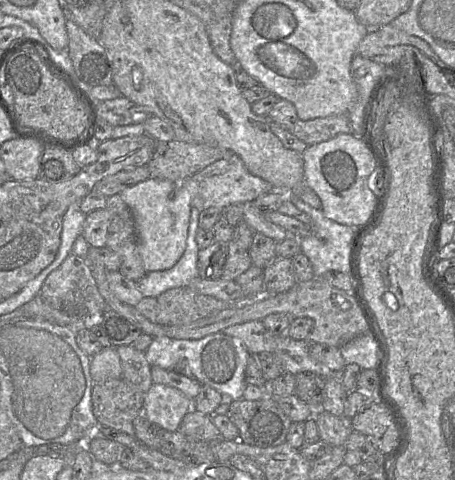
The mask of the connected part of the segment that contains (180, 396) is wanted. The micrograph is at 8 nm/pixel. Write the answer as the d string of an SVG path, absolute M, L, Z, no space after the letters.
M153 383L144 394L143 414L165 431L179 431L184 416L192 409L192 401L176 388Z

